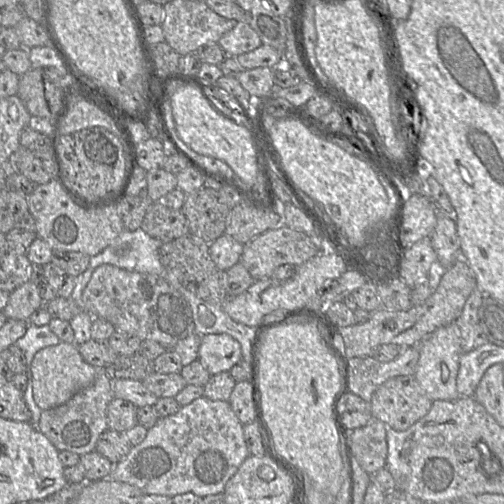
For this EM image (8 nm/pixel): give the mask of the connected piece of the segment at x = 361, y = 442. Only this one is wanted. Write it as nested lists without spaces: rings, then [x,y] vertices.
[[[372,418],[365,426],[351,430],[350,443],[353,457],[368,474],[374,475],[386,466],[387,426]]]

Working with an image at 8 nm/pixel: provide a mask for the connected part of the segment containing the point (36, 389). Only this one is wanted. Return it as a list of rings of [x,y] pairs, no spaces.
[[[61,341],[57,345],[47,346],[36,352],[31,363],[33,399],[42,411],[58,407],[78,391],[90,386],[97,370],[83,360],[75,343]]]

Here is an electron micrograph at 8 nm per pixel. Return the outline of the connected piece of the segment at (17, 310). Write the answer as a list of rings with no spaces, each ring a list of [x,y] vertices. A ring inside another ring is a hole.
[[[29,280],[15,287],[2,311],[7,319],[28,321],[30,315],[42,305],[39,286]]]

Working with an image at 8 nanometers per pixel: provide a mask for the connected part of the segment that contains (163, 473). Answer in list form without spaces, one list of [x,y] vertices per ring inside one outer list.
[[[202,396],[176,414],[161,417],[147,430],[145,439],[114,465],[109,478],[134,485],[144,494],[173,497],[193,493],[199,498],[223,494],[228,480],[250,455],[243,426],[228,401]]]

